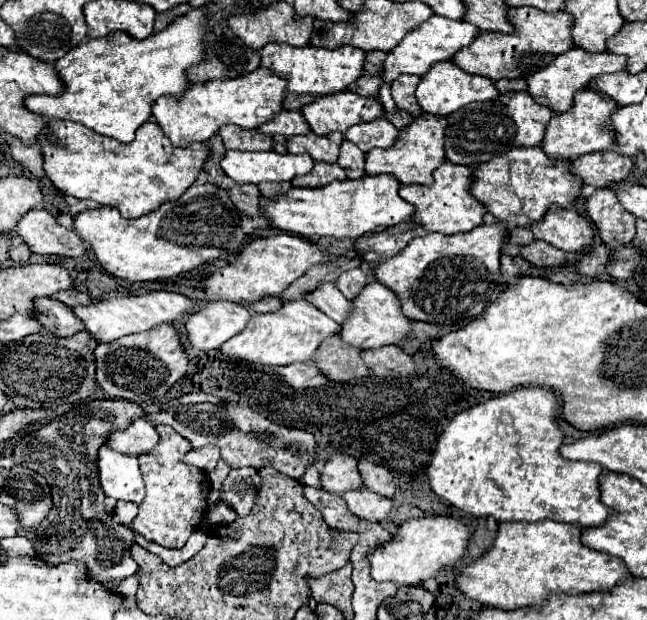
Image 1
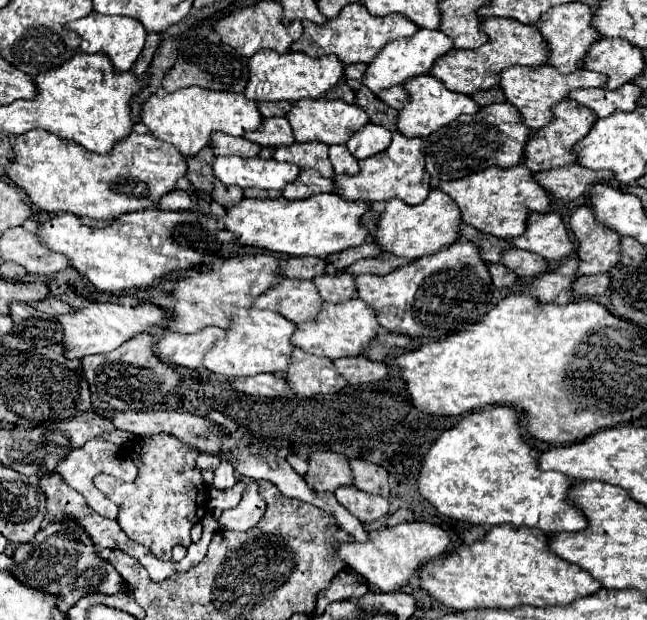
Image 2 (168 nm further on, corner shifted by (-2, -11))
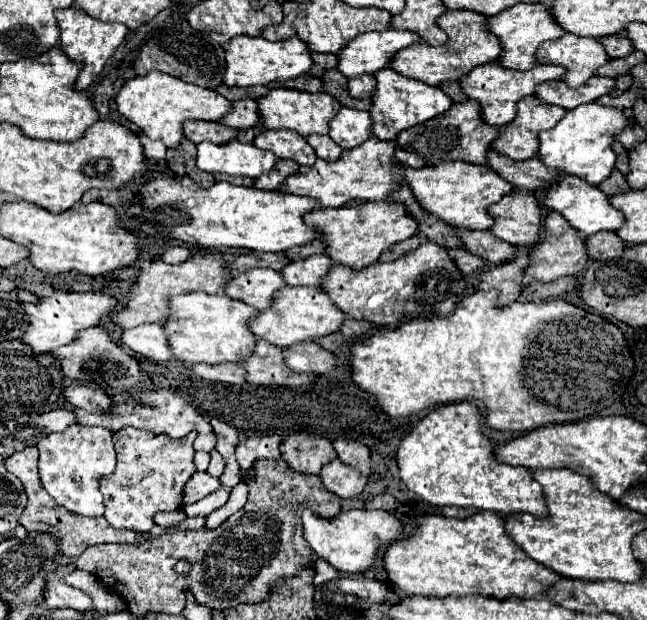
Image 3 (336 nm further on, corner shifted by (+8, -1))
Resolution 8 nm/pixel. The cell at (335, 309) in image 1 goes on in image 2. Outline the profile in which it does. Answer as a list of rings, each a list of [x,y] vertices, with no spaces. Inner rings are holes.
[[[285,279],[275,289],[259,295],[253,307],[281,313],[293,323],[307,323],[317,319],[323,307],[323,297],[313,281]]]

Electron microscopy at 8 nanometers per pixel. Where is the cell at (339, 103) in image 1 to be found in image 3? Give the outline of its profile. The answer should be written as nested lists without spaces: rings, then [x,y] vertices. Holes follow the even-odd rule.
[[[271,89],[265,97],[257,99],[257,105],[259,105],[262,129],[290,129],[301,133],[303,137],[307,137],[311,133],[327,135],[329,133],[329,119],[335,117],[337,109],[341,107],[331,95],[327,95],[323,91],[307,93],[307,91],[295,91],[295,89]]]

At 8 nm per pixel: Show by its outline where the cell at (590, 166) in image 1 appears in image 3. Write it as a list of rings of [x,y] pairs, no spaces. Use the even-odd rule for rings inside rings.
[[[489,151],[485,165],[493,169],[497,175],[501,175],[505,181],[509,181],[515,189],[527,189],[527,191],[537,191],[541,187],[547,187],[559,177],[557,171],[545,167],[537,157],[515,161],[501,153]]]

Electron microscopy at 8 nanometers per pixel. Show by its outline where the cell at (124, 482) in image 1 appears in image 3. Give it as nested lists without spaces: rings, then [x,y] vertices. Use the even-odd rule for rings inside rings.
[[[71,425],[65,431],[51,433],[39,439],[39,477],[45,491],[63,507],[77,515],[99,517],[103,515],[103,495],[99,491],[99,479],[107,477],[115,469],[115,449],[111,435],[103,427]]]

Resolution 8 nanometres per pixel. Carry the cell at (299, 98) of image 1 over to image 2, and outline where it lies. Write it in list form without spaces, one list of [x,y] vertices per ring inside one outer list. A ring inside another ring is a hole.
[[[279,101],[279,103],[259,103],[261,115],[263,117],[285,117],[291,111],[291,103],[287,101]]]

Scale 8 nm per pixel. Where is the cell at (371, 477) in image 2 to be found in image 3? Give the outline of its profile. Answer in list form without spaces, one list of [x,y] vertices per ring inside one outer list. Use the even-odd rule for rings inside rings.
[[[335,439],[333,447],[335,447],[335,451],[343,463],[359,469],[359,473],[363,473],[363,475],[369,475],[371,451],[363,443],[353,441],[353,439]]]

